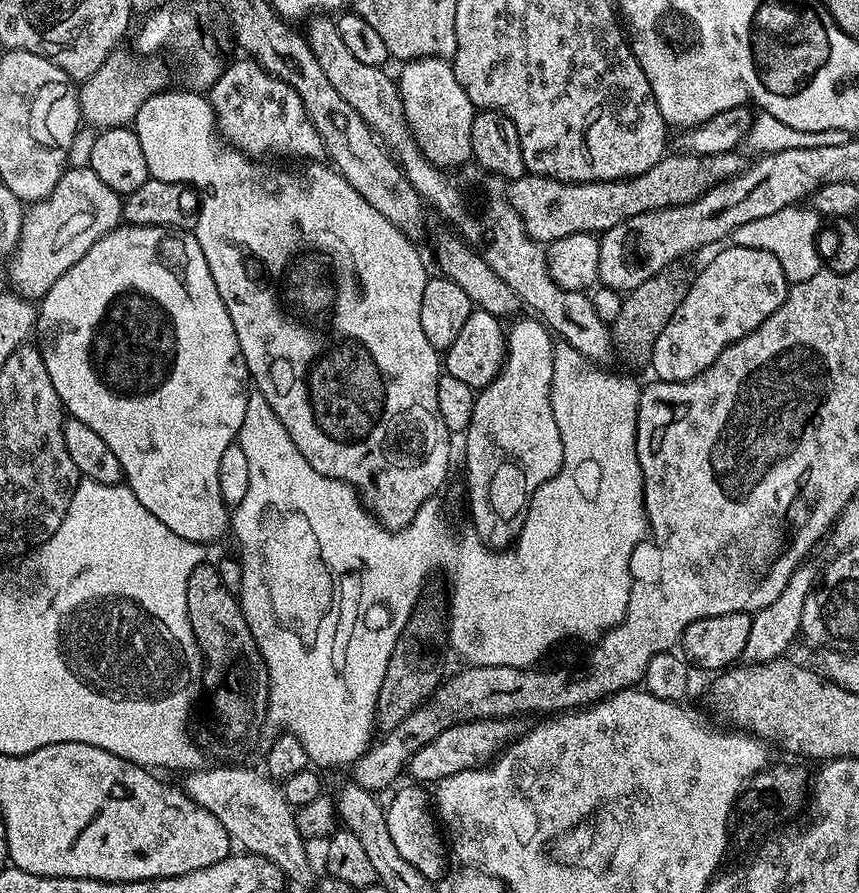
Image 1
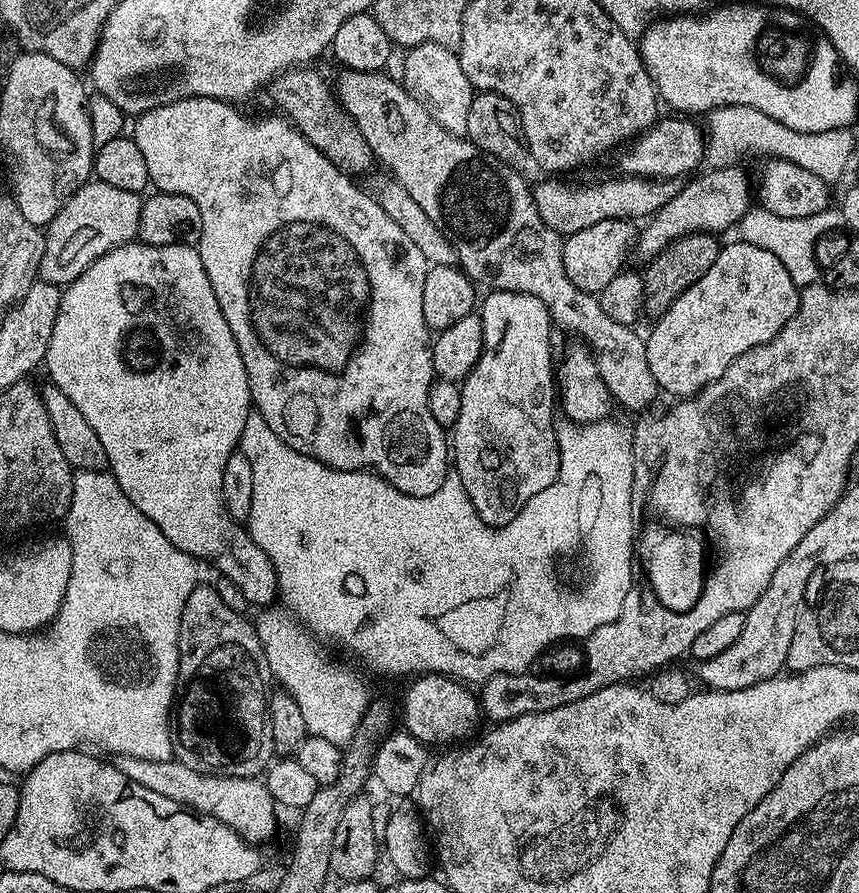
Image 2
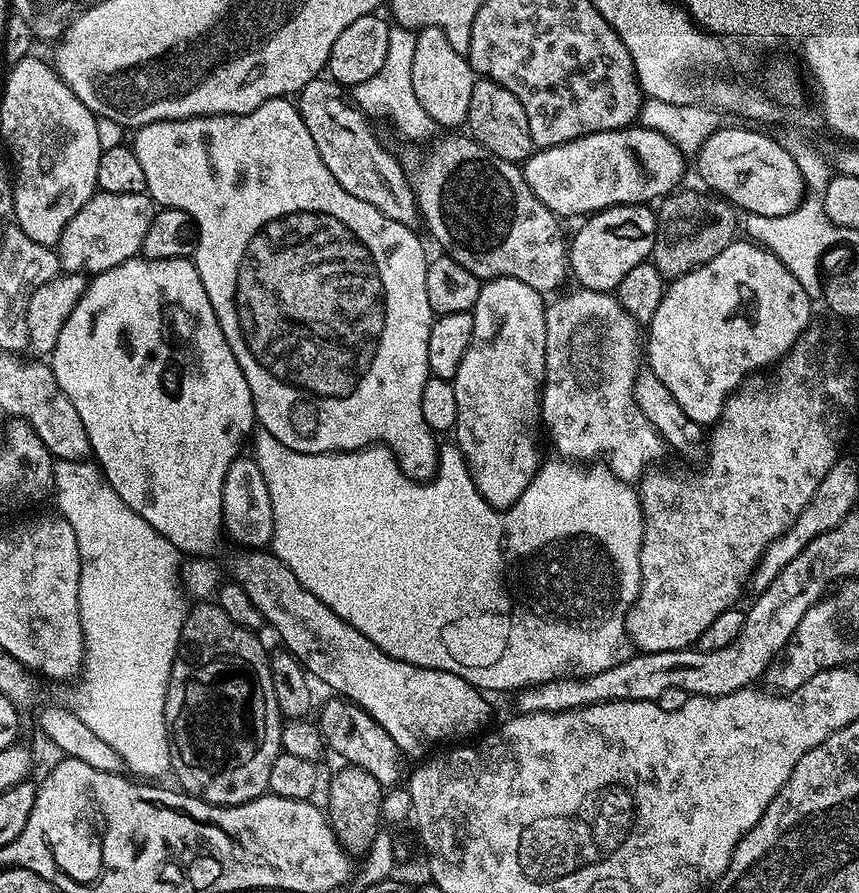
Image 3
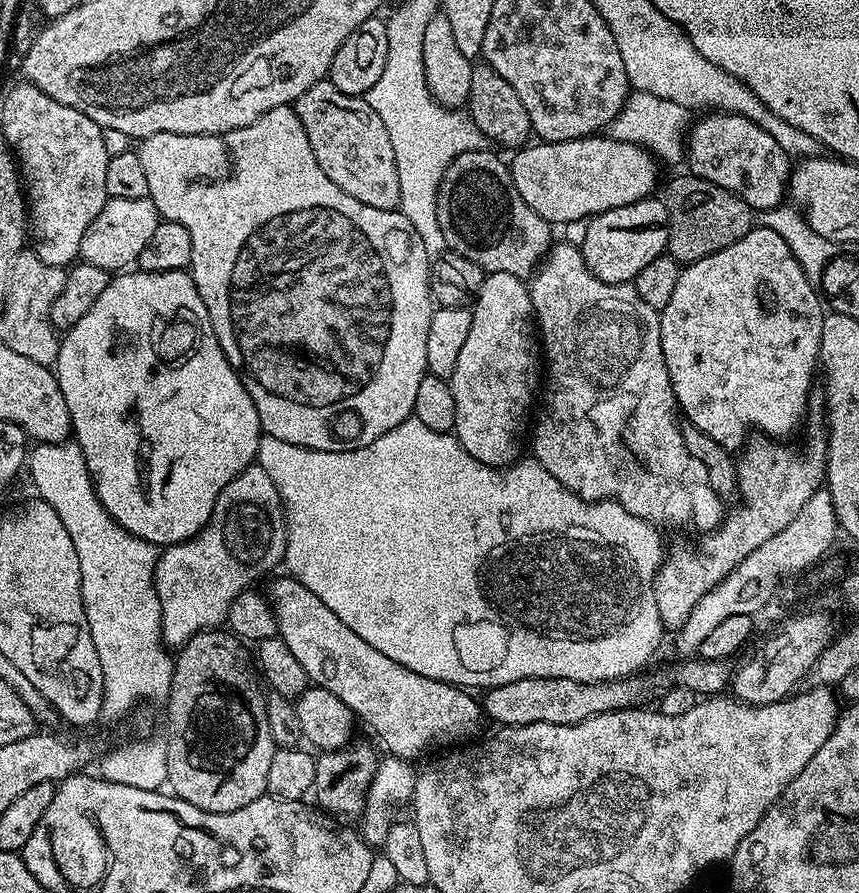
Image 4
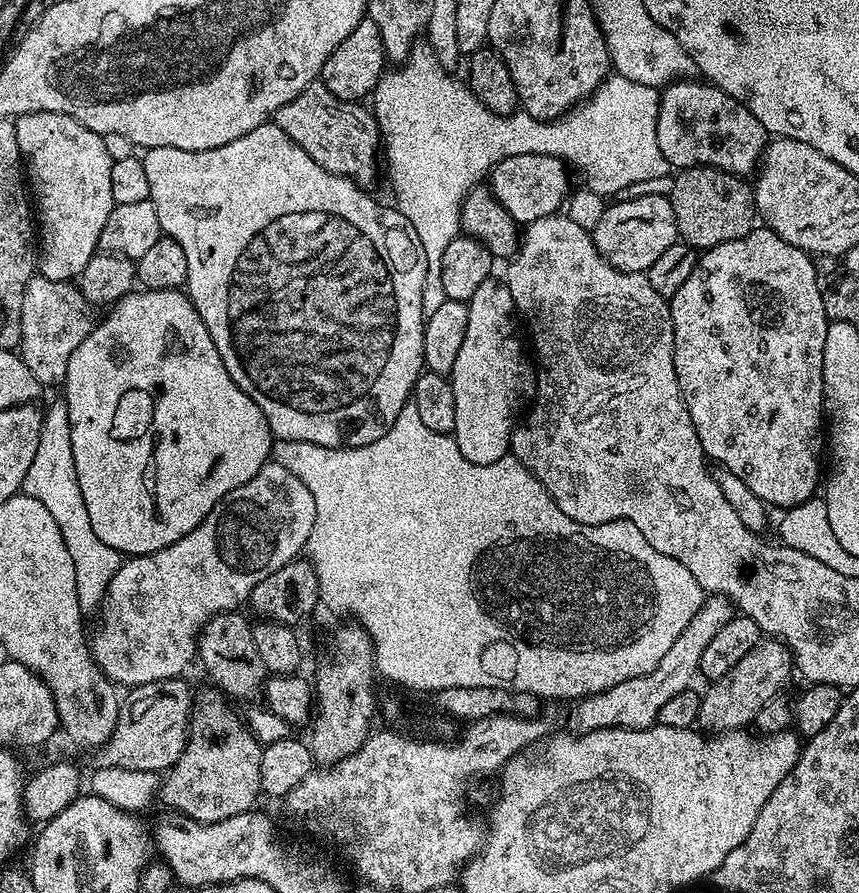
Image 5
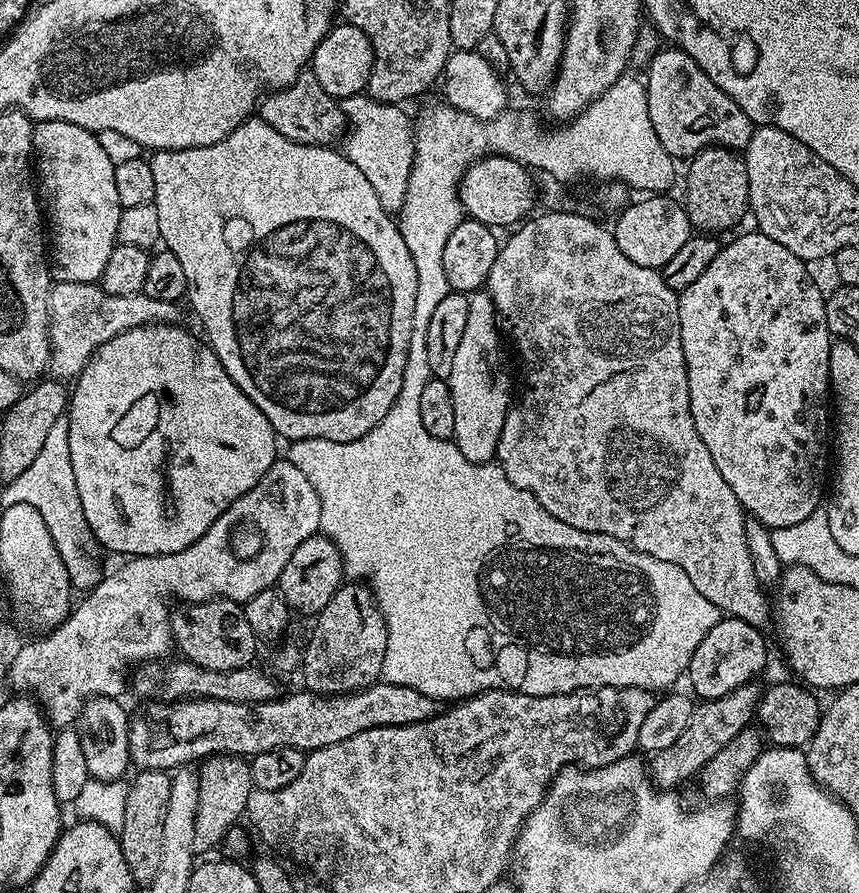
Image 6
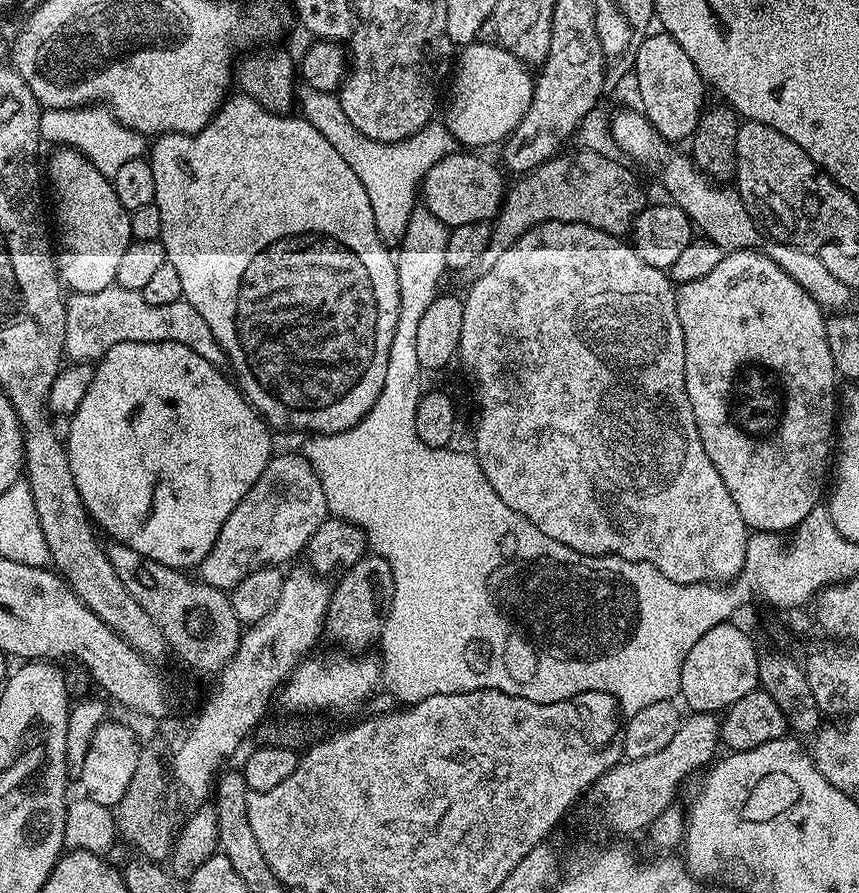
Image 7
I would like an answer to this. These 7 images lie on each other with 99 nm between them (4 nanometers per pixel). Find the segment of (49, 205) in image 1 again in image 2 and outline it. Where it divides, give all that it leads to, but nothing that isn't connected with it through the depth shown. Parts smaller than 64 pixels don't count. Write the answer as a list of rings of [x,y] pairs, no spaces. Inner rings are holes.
[[[92,178],[80,185],[60,207],[44,232],[44,253],[39,275],[52,284],[67,286],[102,254],[133,243],[140,230],[141,197]]]

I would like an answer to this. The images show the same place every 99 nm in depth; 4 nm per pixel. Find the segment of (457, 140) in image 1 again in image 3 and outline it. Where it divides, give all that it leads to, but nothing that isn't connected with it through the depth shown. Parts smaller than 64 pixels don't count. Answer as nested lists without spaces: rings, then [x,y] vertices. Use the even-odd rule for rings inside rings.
[[[422,28],[416,32],[414,46],[414,66],[410,66],[410,78],[414,78],[414,94],[418,94],[418,102],[422,102],[422,110],[430,114],[433,125],[440,124],[444,130],[456,130],[468,119],[471,90],[478,79],[472,71],[465,53],[454,50],[450,46],[450,38],[437,28]]]

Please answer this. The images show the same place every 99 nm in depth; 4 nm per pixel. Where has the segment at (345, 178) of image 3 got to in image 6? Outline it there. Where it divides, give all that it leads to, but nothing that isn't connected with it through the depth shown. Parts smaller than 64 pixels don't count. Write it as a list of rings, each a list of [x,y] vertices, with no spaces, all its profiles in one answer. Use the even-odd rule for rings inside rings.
[[[311,70],[300,72],[293,84],[269,91],[258,105],[258,116],[274,126],[278,134],[299,144],[331,145],[332,139],[339,134],[340,127],[342,132],[346,124],[346,117],[339,103],[325,94],[322,86],[318,86],[318,78],[314,78]]]

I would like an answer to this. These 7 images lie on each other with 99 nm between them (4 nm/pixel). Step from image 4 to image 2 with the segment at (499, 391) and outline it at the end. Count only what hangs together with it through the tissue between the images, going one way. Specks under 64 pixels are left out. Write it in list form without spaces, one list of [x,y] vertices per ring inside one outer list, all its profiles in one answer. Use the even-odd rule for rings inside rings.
[[[495,290],[489,291],[487,294],[489,296],[485,300],[483,297],[482,303],[479,305],[478,315],[482,326],[484,329],[490,330],[490,334],[485,335],[484,352],[472,367],[471,372],[462,381],[460,389],[462,414],[458,414],[458,422],[454,426],[454,432],[460,435],[456,440],[456,468],[454,468],[454,472],[460,477],[466,494],[470,494],[470,502],[474,506],[474,510],[478,510],[478,514],[486,523],[495,526],[513,520],[522,510],[522,506],[526,506],[526,502],[530,502],[530,498],[534,498],[534,494],[538,494],[538,490],[542,490],[545,484],[550,484],[556,479],[560,469],[560,443],[556,440],[557,421],[555,419],[552,421],[552,411],[555,410],[556,404],[558,408],[558,388],[555,383],[552,385],[552,332],[554,333],[552,318],[549,316],[546,306],[542,302],[538,302],[538,298],[534,298],[534,294]]]

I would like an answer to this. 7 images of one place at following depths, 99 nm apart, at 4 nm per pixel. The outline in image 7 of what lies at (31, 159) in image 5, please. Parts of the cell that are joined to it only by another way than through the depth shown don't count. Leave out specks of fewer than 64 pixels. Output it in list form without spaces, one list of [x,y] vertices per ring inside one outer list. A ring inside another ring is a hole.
[[[57,147],[56,152],[49,158],[48,164],[46,160],[46,176],[53,180],[52,192],[56,195],[56,228],[60,231],[60,240],[58,236],[58,251],[55,253],[56,270],[60,277],[60,283],[69,293],[81,292],[82,294],[94,294],[98,290],[106,290],[113,287],[116,283],[116,275],[118,274],[118,265],[122,254],[126,254],[126,250],[134,243],[132,239],[132,227],[130,226],[130,213],[122,206],[122,202],[118,202],[118,194],[114,194],[114,186],[109,177],[103,176],[86,157],[77,152],[74,148]]]

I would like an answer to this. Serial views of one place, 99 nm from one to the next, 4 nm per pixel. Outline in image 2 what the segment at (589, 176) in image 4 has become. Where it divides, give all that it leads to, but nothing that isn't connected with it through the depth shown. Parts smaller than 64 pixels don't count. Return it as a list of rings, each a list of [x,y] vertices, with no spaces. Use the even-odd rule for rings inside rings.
[[[657,119],[652,127],[635,137],[628,146],[632,148],[625,147],[619,153],[621,154],[619,171],[626,176],[642,176],[649,180],[674,180],[695,173],[701,167],[700,159],[705,159],[706,156],[705,133],[701,129],[699,132],[688,121],[691,119],[676,119],[680,120]]]

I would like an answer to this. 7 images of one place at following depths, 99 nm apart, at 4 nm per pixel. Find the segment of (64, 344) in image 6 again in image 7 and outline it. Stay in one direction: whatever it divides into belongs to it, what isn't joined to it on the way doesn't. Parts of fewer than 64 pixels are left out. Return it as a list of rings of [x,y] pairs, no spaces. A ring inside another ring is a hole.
[[[111,287],[94,294],[71,293],[66,300],[66,342],[64,354],[72,362],[99,362],[114,346],[122,342],[178,342],[216,368],[228,364],[228,355],[218,346],[214,330],[206,326],[206,318],[181,299],[167,306],[150,306],[143,292]]]

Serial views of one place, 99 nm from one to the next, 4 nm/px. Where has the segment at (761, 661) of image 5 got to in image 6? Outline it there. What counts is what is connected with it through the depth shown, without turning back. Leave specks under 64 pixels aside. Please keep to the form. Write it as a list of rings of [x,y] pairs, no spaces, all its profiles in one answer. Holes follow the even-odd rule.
[[[749,682],[730,690],[730,694],[722,694],[722,698],[697,703],[690,714],[690,726],[682,730],[674,746],[655,753],[651,757],[650,779],[653,785],[660,790],[672,790],[677,787],[675,784],[680,784],[691,776],[693,779],[700,768],[706,766],[726,742],[730,742],[739,731],[753,723],[756,705],[760,703],[761,695],[761,685]]]

